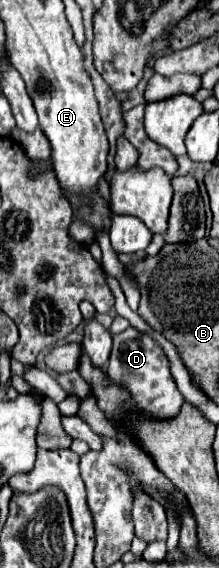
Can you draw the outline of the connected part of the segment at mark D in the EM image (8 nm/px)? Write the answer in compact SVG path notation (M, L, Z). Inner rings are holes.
M132 326L114 336L114 346L106 372L110 380L124 384L130 390L132 404L136 404L148 416L156 416L156 418L176 416L184 402L184 396L180 394L174 376L170 372L170 364L164 350L152 340L152 336L138 332Z

